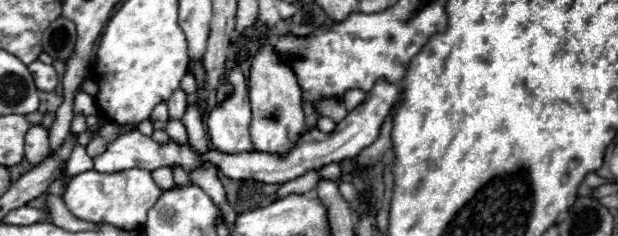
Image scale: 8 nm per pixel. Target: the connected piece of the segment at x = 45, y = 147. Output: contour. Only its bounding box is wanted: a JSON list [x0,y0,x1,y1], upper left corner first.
[26,126,50,166]

